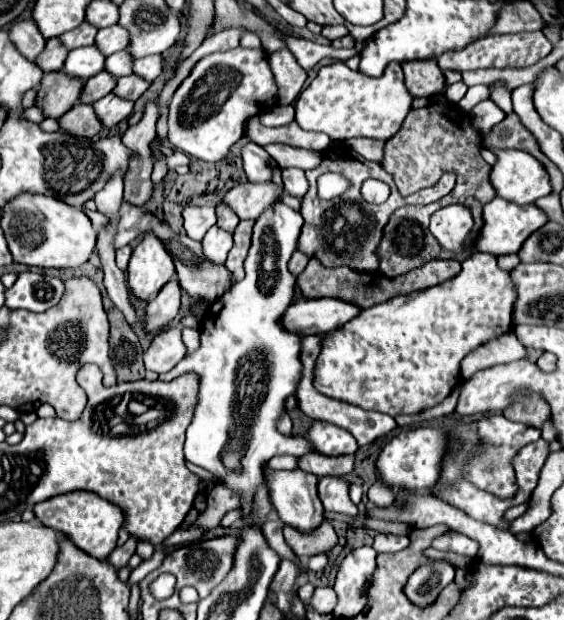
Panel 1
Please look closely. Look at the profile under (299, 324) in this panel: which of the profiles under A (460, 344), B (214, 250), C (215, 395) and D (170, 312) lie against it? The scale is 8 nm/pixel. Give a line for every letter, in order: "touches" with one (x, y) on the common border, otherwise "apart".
A: touches (343, 324)
B: apart
C: touches (283, 326)
D: apart

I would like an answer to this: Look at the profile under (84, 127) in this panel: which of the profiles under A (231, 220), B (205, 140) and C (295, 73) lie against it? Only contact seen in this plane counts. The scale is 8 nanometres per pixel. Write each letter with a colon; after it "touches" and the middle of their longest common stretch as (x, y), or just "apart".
A: apart
B: apart
C: apart

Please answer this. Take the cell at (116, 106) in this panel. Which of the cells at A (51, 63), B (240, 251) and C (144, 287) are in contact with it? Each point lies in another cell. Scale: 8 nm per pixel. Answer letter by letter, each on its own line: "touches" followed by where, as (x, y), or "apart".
A: apart
B: apart
C: apart

